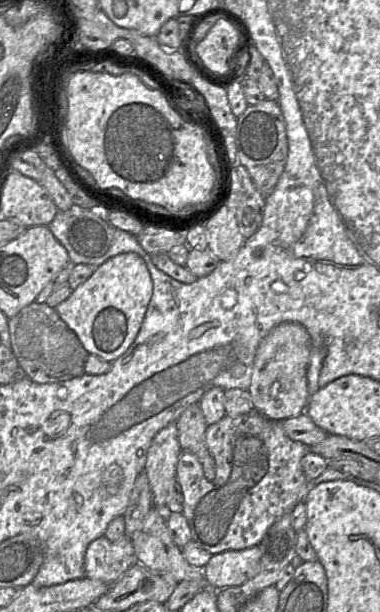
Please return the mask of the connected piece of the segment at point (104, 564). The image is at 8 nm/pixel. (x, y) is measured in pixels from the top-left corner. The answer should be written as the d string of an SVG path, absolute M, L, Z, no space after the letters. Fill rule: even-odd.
M124 535L118 541L111 542L102 536L92 541L86 549L85 577L112 585L136 562L130 538Z

